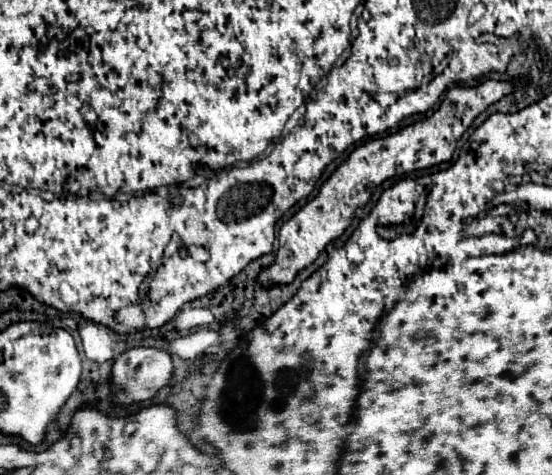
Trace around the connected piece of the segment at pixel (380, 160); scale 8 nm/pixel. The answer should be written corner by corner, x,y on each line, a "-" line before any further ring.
485,81
477,87
453,87
447,91
439,109
431,117
413,123
409,127
403,127
393,135
377,137
357,147
349,155
349,159
341,163
337,171
325,181
317,197
309,201
305,207
301,207
289,221
281,225
277,259
271,267
267,267
259,275
259,283
263,287
275,283
279,285
291,283
299,271
303,271
307,265
311,265
317,259
317,255
325,249
329,241
337,239
351,225
353,213
371,199
371,193
375,191
377,185
381,185
385,179
449,161
455,153
457,141
471,127
471,121
481,111
485,111
491,103
499,101
503,95
511,91
513,91
513,83
503,83
503,81

